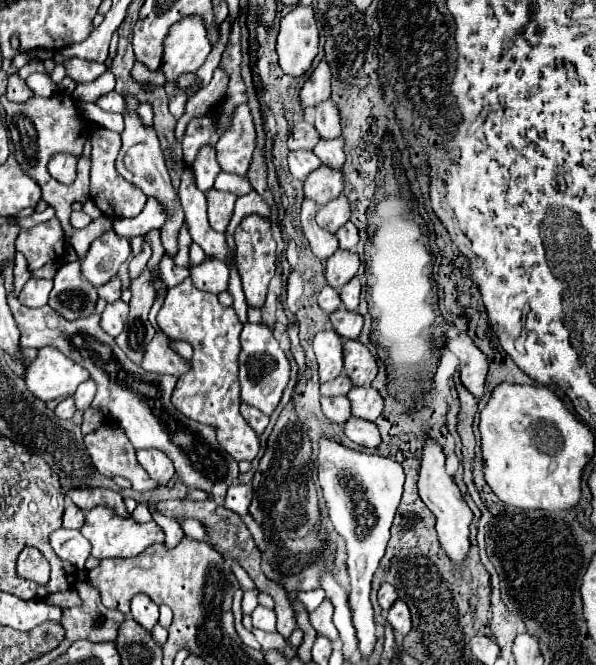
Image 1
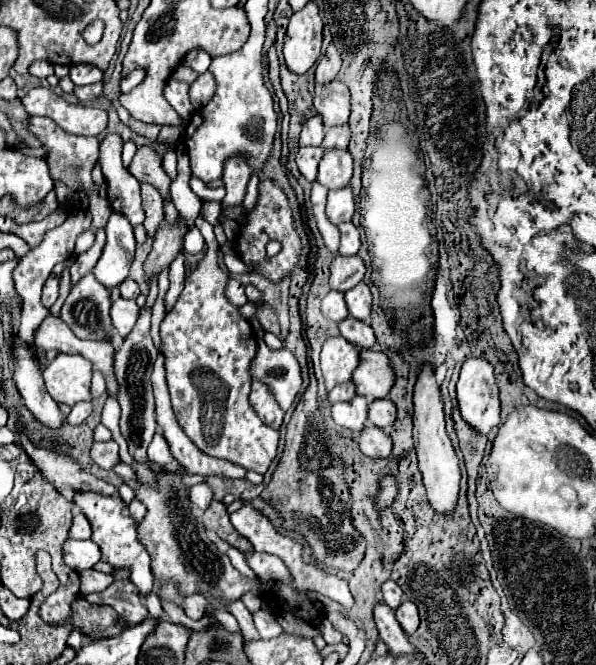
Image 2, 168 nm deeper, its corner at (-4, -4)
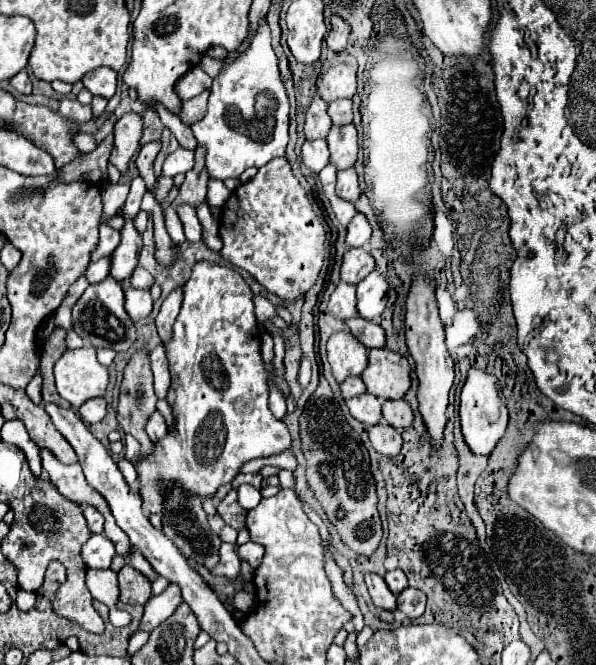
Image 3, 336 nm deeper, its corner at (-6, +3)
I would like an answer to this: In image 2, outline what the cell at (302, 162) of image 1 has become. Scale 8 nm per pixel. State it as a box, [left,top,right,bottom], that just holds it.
[296,147,324,181]

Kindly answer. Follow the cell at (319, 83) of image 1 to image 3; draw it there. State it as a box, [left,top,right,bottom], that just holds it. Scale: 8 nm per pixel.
[326,16,350,52]

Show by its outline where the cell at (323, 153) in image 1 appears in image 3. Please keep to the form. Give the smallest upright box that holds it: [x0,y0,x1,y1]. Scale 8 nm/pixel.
[328,100,352,126]

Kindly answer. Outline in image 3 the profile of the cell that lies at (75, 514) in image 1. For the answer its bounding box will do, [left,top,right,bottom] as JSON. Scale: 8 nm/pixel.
[84,506,104,534]

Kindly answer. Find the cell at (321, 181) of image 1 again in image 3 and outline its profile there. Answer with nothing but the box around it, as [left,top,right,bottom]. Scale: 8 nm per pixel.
[328,124,358,170]

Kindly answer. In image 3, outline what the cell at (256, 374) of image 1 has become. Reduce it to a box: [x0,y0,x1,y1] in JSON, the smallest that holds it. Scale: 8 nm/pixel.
[298,358,310,388]

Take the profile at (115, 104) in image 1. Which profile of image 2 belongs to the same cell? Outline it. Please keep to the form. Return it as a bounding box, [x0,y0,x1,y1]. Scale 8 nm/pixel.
[162,149,176,181]

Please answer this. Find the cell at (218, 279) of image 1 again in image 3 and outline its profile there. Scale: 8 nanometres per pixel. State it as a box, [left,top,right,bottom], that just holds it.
[254,294,277,324]

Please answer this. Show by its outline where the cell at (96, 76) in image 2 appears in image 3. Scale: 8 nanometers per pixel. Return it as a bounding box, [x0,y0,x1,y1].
[82,68,116,98]

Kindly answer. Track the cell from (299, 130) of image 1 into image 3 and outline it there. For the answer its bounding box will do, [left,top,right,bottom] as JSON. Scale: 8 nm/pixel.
[304,96,332,140]

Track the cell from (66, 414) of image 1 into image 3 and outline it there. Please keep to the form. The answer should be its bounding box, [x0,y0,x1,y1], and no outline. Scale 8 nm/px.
[78,398,106,424]

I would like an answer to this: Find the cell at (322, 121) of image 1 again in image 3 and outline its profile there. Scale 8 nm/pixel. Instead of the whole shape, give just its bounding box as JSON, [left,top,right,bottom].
[318,52,356,102]

